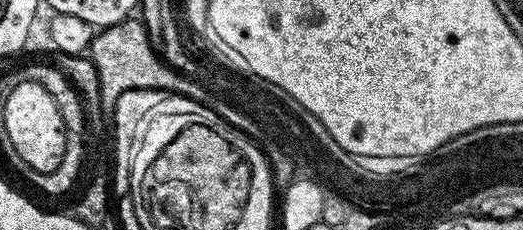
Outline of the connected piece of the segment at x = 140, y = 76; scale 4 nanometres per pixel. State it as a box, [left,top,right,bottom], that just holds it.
[90,18,209,114]

